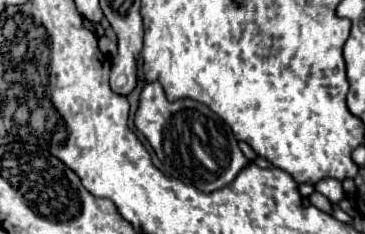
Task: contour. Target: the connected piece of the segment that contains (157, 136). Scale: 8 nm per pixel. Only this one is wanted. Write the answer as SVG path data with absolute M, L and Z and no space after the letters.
M149 82L141 90L135 126L153 146L157 158L163 162L167 176L195 186L201 192L225 188L249 162L239 150L239 144L229 126L213 110L191 98L169 102L159 82Z

